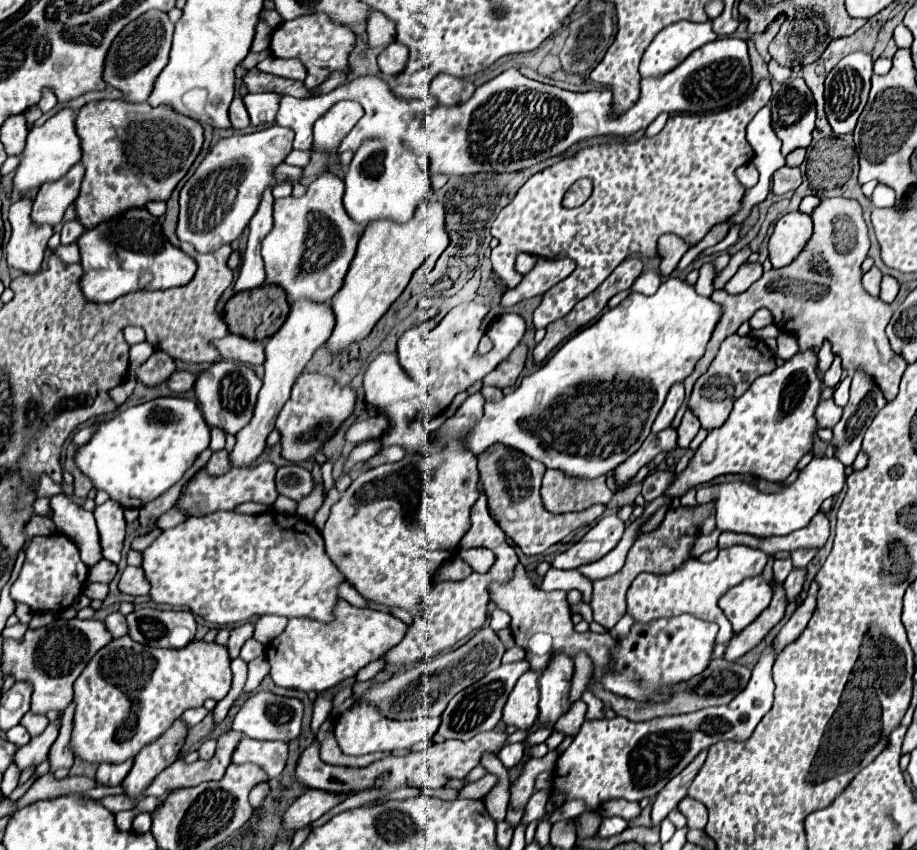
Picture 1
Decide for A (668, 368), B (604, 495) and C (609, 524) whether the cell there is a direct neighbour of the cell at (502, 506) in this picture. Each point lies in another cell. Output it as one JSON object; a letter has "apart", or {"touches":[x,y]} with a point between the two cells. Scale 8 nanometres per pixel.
{"A":{"touches":[517,450]},"B":{"touches":[567,511]},"C":{"touches":[597,519]}}

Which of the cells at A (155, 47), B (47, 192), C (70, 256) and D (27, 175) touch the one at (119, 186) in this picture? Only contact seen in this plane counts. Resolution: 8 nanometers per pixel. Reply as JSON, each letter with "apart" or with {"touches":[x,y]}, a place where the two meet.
{"A":{"touches":[133,102]},"B":{"touches":[81,181]},"C":"apart","D":{"touches":[77,136]}}

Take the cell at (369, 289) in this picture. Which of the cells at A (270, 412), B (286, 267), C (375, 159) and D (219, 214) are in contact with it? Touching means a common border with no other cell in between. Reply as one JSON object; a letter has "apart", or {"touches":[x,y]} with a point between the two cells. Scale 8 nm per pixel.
{"A":{"touches":[334,321]},"B":{"touches":[349,265]},"C":{"touches":[395,221]},"D":"apart"}

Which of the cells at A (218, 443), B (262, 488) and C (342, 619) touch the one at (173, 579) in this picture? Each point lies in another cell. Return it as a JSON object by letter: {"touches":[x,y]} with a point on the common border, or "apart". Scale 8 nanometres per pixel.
{"A":"apart","B":{"touches":[212,512]},"C":{"touches":[316,619]}}

